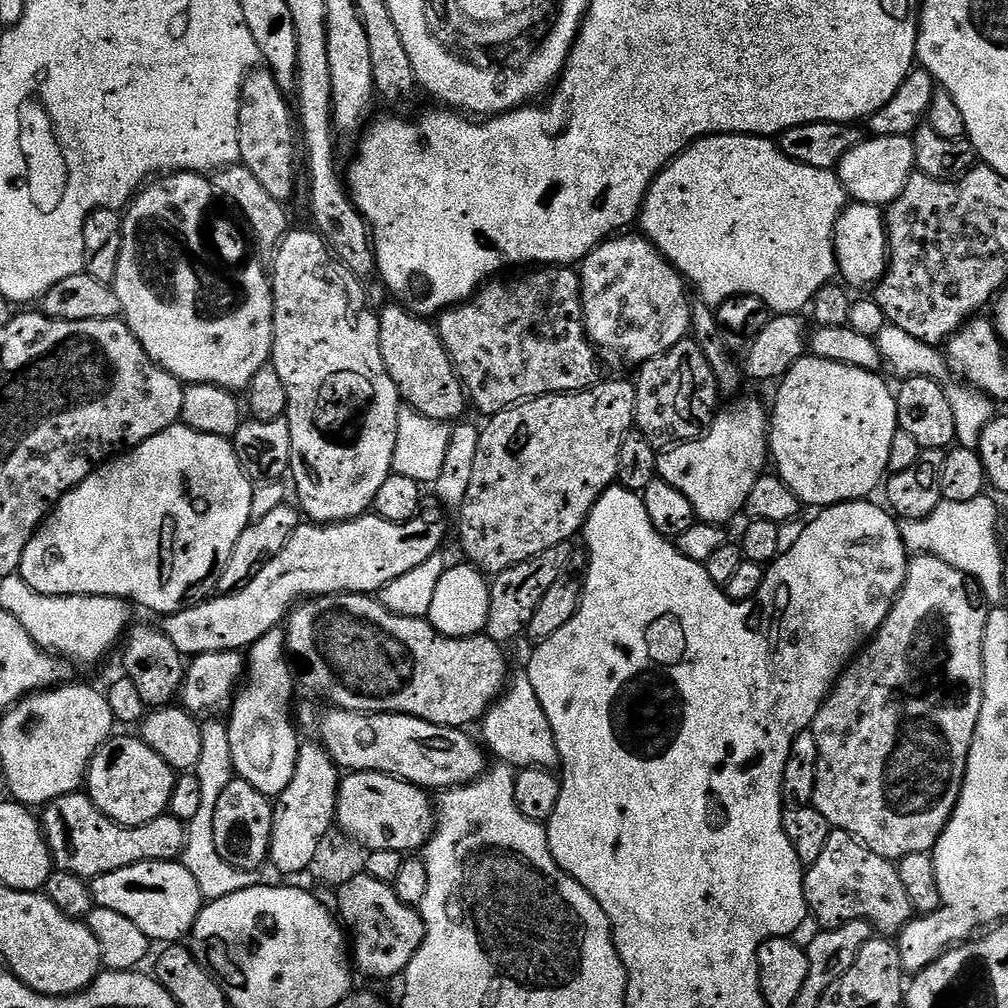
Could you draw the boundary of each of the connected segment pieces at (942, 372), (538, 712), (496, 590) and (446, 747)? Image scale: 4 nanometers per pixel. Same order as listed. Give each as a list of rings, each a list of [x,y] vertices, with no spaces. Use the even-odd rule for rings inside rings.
[[[885,326],[879,334],[878,343],[880,346],[880,359],[885,365],[888,364],[900,375],[900,378],[909,376],[928,376],[931,380],[937,380],[944,385],[944,392],[950,398],[950,406],[954,406],[954,418],[956,419],[956,444],[962,448],[980,447],[980,435],[982,430],[997,415],[997,405],[992,397],[977,392],[975,388],[964,382],[950,384],[950,365],[948,357],[937,345],[918,342],[918,338],[913,338],[911,334],[906,334],[906,330],[895,326]]]
[[[520,670],[517,676],[515,673],[509,679],[499,700],[495,700],[488,707],[488,712],[482,721],[482,727],[484,727],[483,747],[491,755],[493,752],[497,756],[495,758],[497,761],[503,762],[513,769],[546,768],[552,770],[560,764],[560,755],[558,754],[558,746],[554,742],[554,730],[550,726],[550,718],[546,718],[546,710],[542,710],[542,702],[538,702],[538,694],[534,694],[534,686],[530,686],[527,671]]]
[[[571,543],[550,546],[550,550],[542,550],[542,554],[534,554],[534,558],[526,558],[526,562],[518,562],[518,566],[510,566],[504,572],[495,573],[488,590],[490,614],[486,629],[486,635],[495,644],[508,646],[515,636],[523,637],[525,635],[530,618],[534,618],[534,610],[538,610],[538,602],[542,602],[542,594],[546,594],[546,590],[550,590],[550,586],[554,586],[554,582],[558,582],[558,578],[564,575],[568,563],[572,560],[572,550]]]
[[[328,710],[320,720],[320,728],[324,731],[322,743],[324,749],[337,768],[348,772],[381,772],[387,776],[396,776],[411,784],[417,784],[425,790],[447,790],[458,788],[461,784],[470,784],[483,776],[486,771],[484,756],[486,752],[479,743],[476,744],[462,728],[438,726],[434,722],[426,722],[422,718],[403,716],[393,712],[341,712]]]

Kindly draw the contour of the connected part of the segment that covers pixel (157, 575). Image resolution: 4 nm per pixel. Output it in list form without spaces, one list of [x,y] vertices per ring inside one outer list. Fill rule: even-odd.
[[[183,422],[171,424],[169,428],[162,430],[162,434],[146,438],[146,442],[142,442],[137,448],[93,467],[91,474],[78,487],[70,489],[30,538],[26,554],[22,554],[18,574],[35,592],[43,596],[119,596],[121,600],[127,600],[133,605],[141,604],[152,612],[160,612],[159,614],[180,612],[183,608],[190,608],[201,600],[209,599],[216,592],[218,570],[224,567],[238,538],[242,538],[242,530],[246,530],[253,519],[252,488],[253,481],[249,480],[242,470],[231,439],[202,434]]]

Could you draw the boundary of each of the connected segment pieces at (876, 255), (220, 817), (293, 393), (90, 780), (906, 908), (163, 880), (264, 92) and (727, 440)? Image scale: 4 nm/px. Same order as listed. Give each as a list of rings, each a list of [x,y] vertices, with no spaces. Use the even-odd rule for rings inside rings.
[[[849,203],[838,218],[832,241],[836,251],[836,271],[849,289],[871,289],[879,284],[888,268],[889,257],[886,212],[881,205]]]
[[[234,778],[222,795],[218,798],[218,806],[214,806],[214,846],[218,854],[230,866],[243,872],[255,873],[256,868],[266,864],[268,851],[272,841],[272,814],[274,804],[267,796],[263,796],[250,782]]]
[[[289,231],[284,241],[275,249],[272,264],[270,260],[270,279],[272,281],[272,305],[274,318],[272,319],[272,358],[274,370],[282,377],[282,386],[286,386],[288,410],[286,419],[290,426],[290,442],[292,443],[292,463],[290,465],[290,480],[296,483],[296,496],[300,499],[298,508],[301,513],[313,524],[341,524],[344,520],[356,520],[365,515],[372,508],[374,498],[378,494],[382,482],[393,475],[395,443],[398,442],[398,418],[402,409],[400,391],[394,386],[394,378],[386,370],[382,362],[380,349],[380,318],[368,303],[368,293],[365,285],[349,270],[345,264],[340,263],[333,256],[324,237],[319,231],[296,232]]]
[[[116,734],[94,754],[88,767],[86,791],[88,797],[94,802],[94,806],[98,806],[98,810],[102,810],[102,814],[106,814],[114,822],[124,826],[142,826],[168,812],[170,794],[174,792],[177,775],[178,773],[170,765],[162,762],[162,758],[158,758],[158,754],[154,754],[154,750],[150,750],[150,746],[146,746],[146,742],[140,739],[139,735]]]
[[[833,830],[830,834],[826,850],[822,850],[818,862],[807,865],[804,874],[804,897],[809,913],[820,923],[821,929],[837,928],[839,924],[851,920],[865,920],[872,924],[877,933],[898,934],[914,916],[910,894],[906,894],[906,886],[902,886],[902,878],[898,878],[896,864],[874,854],[874,850],[855,840],[849,832],[839,830]]]
[[[143,860],[134,866],[102,874],[91,881],[90,889],[95,907],[114,910],[114,914],[130,918],[152,942],[183,941],[206,903],[198,890],[198,882],[194,882],[194,874],[190,874],[182,862],[174,860]]]
[[[253,70],[244,79],[238,110],[238,146],[240,163],[250,170],[250,174],[254,174],[254,178],[258,178],[270,198],[288,202],[296,192],[298,128],[289,99],[267,70]]]
[[[737,399],[735,402],[732,402],[732,403],[737,402],[737,404],[730,405],[729,408],[725,410],[725,412],[724,412],[724,409],[717,411],[716,418],[715,418],[715,420],[713,420],[711,428],[709,428],[708,431],[705,432],[704,435],[700,437],[700,439],[687,440],[687,442],[684,444],[677,444],[667,450],[661,451],[659,453],[659,455],[657,455],[657,458],[656,458],[656,475],[657,475],[657,477],[659,477],[659,479],[665,480],[666,482],[670,482],[670,486],[674,486],[674,490],[679,490],[680,493],[686,494],[686,499],[689,500],[690,506],[694,506],[694,514],[696,515],[697,521],[700,521],[700,522],[706,523],[706,524],[718,524],[721,526],[728,526],[728,523],[730,523],[731,520],[734,519],[736,515],[739,517],[741,515],[741,513],[743,513],[744,507],[746,506],[746,498],[750,498],[750,490],[751,490],[751,488],[753,488],[754,482],[758,482],[758,478],[760,476],[765,475],[767,468],[764,468],[764,467],[766,467],[766,466],[769,467],[769,464],[770,464],[770,412],[769,412],[769,409],[766,407],[766,404],[765,404],[765,408],[764,408],[764,404],[760,400],[740,400],[740,401],[739,400],[740,399]]]

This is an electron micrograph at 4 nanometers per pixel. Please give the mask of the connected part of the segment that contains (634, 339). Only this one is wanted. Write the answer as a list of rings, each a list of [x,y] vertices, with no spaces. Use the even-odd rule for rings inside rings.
[[[620,234],[615,238],[605,240],[604,243],[599,244],[579,265],[580,301],[582,302],[582,310],[584,311],[584,328],[588,332],[588,339],[592,341],[593,345],[595,345],[597,349],[603,350],[603,348],[605,348],[606,351],[613,352],[618,359],[625,360],[628,364],[639,366],[648,360],[653,360],[662,354],[666,354],[675,344],[686,339],[692,327],[693,301],[691,299],[688,300],[688,291],[690,292],[690,288],[684,277],[681,276],[678,269],[652,245],[651,240],[640,234],[635,234],[636,236],[624,235],[628,234]]]

